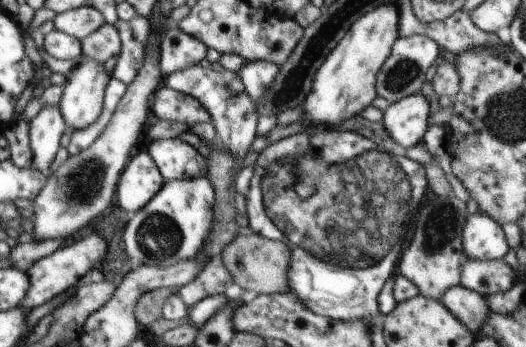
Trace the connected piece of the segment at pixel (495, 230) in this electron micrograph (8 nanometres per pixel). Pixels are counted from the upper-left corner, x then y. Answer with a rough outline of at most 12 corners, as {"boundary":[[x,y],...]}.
{"boundary":[[480,210],[462,235],[468,259],[500,260],[510,249],[501,225]]}

